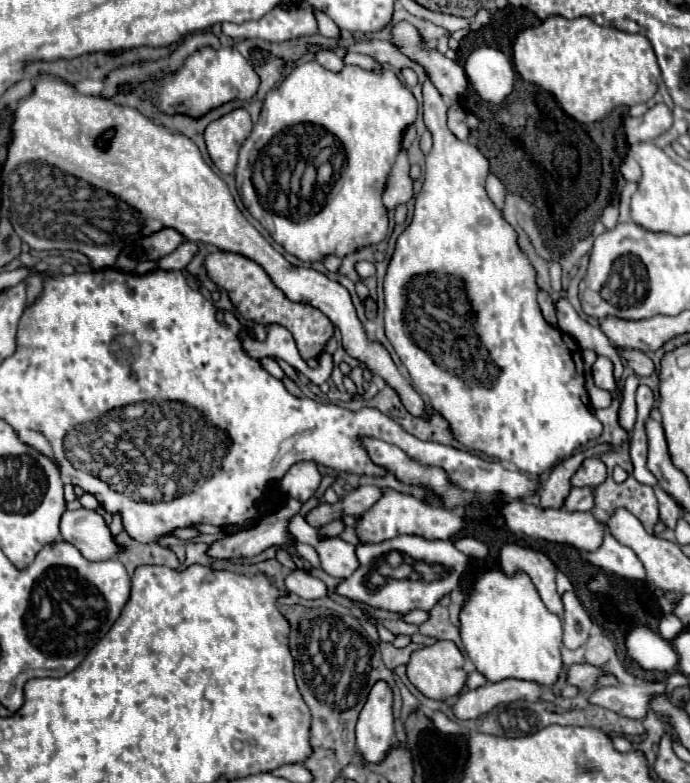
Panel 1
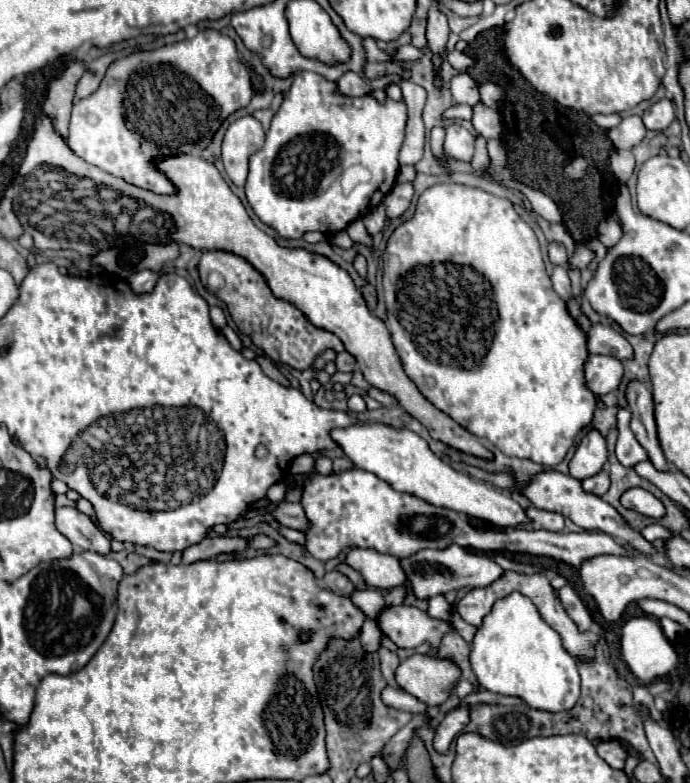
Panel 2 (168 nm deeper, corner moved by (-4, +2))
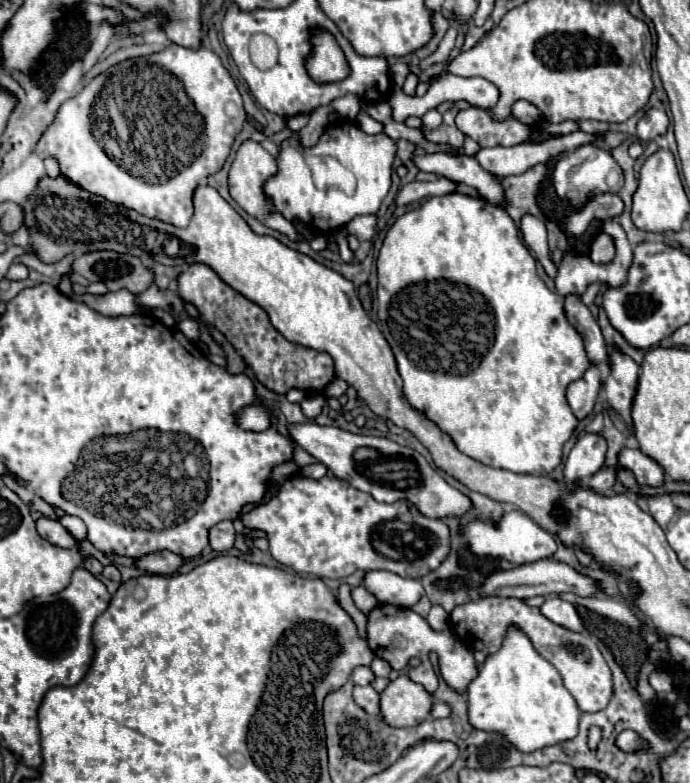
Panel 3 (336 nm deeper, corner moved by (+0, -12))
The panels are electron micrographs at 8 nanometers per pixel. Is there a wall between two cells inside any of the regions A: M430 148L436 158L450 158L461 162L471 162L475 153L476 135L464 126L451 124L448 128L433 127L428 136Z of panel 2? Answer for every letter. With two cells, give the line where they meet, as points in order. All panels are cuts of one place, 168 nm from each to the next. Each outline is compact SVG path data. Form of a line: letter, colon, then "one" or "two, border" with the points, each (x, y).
A: two, border (446, 129), (442, 142), (442, 151), (445, 157)

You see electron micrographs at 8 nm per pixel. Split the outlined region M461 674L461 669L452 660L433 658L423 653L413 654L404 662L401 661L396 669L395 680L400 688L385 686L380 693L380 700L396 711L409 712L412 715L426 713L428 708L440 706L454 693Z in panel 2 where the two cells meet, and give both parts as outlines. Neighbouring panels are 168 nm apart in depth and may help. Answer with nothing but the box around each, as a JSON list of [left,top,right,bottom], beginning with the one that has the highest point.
[[395,653,461,708],[380,685,428,715]]

